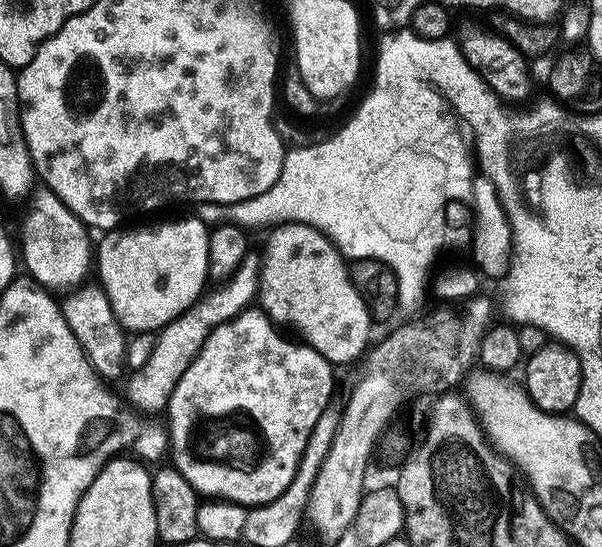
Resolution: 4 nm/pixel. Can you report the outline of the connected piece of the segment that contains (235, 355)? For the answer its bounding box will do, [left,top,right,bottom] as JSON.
[167,309,334,505]

